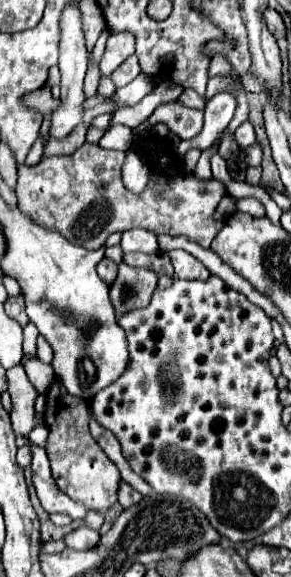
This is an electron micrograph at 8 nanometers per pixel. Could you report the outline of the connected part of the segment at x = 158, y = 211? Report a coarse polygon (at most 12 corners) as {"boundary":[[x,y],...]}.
{"boundary":[[140,139],[156,181],[124,187],[124,151],[18,165],[22,213],[84,249],[134,227],[208,249],[228,193]]}

